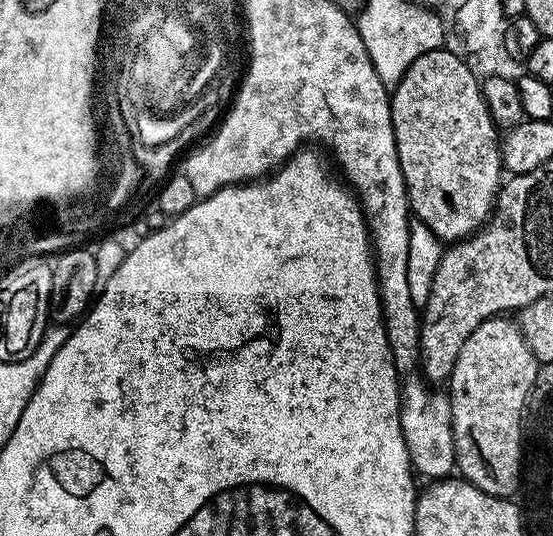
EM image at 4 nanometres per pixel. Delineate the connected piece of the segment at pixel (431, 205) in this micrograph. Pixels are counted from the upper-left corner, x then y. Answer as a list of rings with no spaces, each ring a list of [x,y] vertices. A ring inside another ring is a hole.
[[[446,49],[423,53],[423,57],[416,59],[392,88],[391,98],[389,100],[397,156],[399,157],[401,172],[405,178],[405,190],[409,193],[409,206],[412,214],[416,218],[423,220],[443,241],[453,241],[458,237],[470,236],[478,226],[478,224],[476,225],[477,219],[483,218],[488,213],[489,206],[492,205],[493,199],[495,203],[495,196],[499,191],[499,182],[497,183],[497,171],[499,172],[499,143],[497,138],[499,131],[493,119],[489,116],[489,111],[485,108],[485,103],[481,99],[481,87],[478,76],[473,76],[473,71],[468,66],[472,67],[460,54]]]

